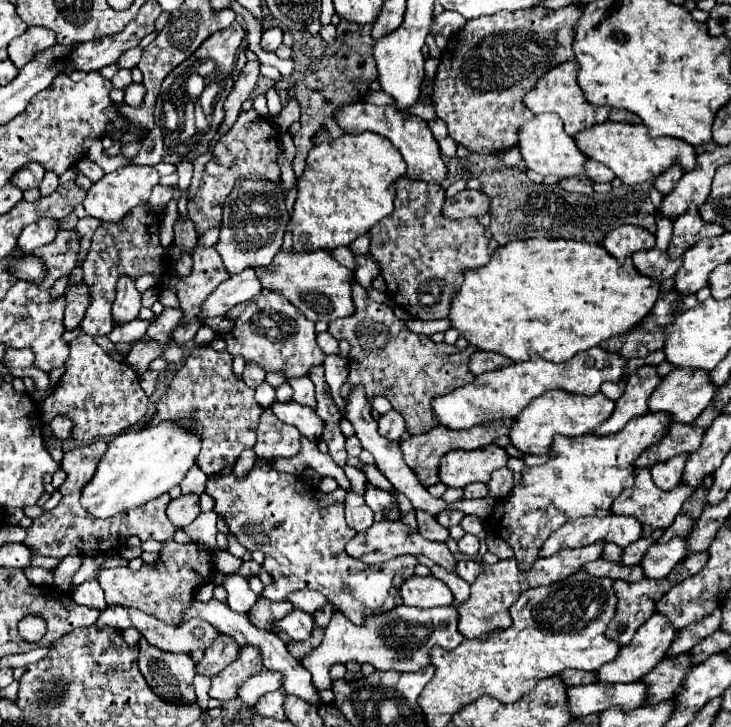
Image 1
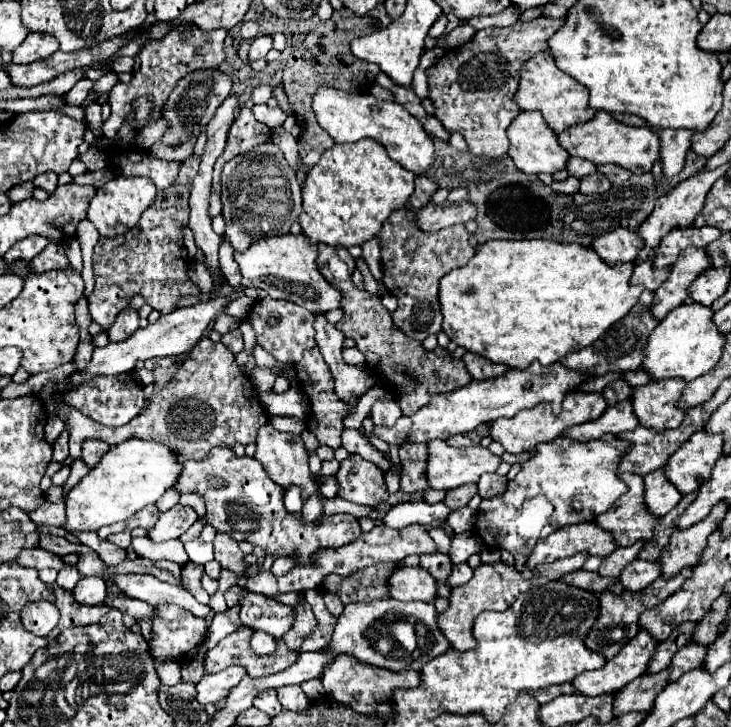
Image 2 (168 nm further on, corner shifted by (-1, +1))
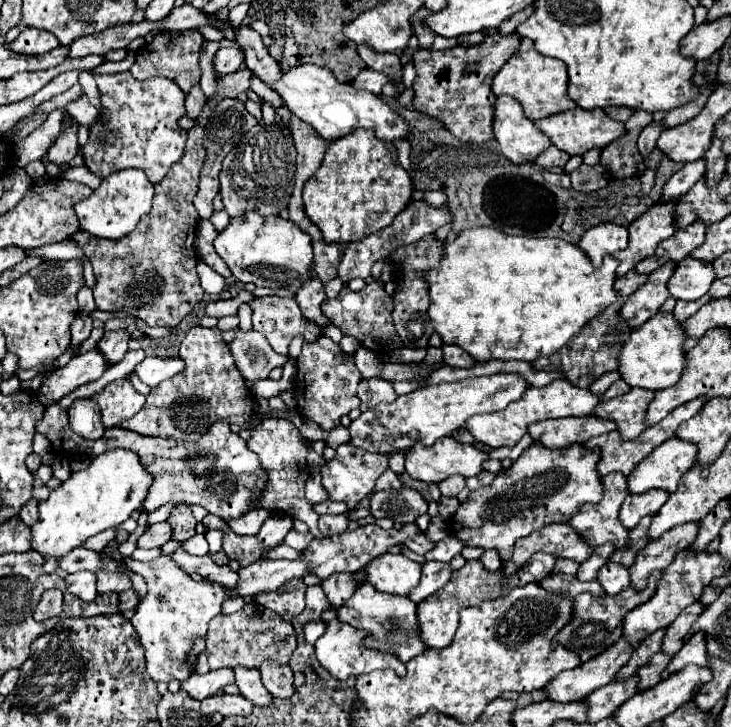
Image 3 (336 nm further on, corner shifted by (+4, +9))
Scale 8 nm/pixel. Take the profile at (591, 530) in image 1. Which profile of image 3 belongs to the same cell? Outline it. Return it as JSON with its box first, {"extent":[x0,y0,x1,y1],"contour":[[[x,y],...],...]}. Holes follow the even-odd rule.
{"extent":[513,524,591,564],"contour":[[[549,524],[549,528],[543,528],[541,532],[533,532],[527,538],[517,540],[513,564],[525,564],[535,552],[547,552],[557,558],[569,558],[581,564],[589,558],[591,548],[585,548],[585,544],[577,540],[577,532],[573,532],[569,524]]]}

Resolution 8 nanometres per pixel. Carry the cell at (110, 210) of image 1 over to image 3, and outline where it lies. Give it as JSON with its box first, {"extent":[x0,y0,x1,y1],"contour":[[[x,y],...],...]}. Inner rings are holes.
{"extent":[75,168,153,240],"contour":[[[127,168],[115,172],[109,178],[103,178],[101,186],[93,190],[89,198],[75,204],[75,216],[83,232],[97,238],[119,240],[127,236],[137,226],[141,216],[145,216],[151,210],[151,200],[153,200],[153,184],[147,180],[147,176],[137,168]]]}

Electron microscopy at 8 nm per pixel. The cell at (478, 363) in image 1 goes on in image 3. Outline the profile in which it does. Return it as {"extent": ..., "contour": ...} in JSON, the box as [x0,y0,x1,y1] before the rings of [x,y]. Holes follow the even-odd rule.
{"extent":[441,344,475,368],"contour":[[[443,344],[441,350],[443,350],[443,360],[449,366],[455,366],[455,368],[471,368],[475,364],[475,360],[463,348],[459,348],[459,346]]]}

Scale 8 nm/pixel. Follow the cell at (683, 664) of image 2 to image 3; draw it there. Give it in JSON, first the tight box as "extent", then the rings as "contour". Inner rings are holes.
{"extent":[637,652,669,692],"contour":[[[657,652],[649,664],[645,664],[643,668],[639,668],[637,676],[639,676],[639,684],[637,684],[637,690],[643,692],[643,690],[649,690],[653,688],[657,682],[661,682],[661,672],[665,670],[665,666],[669,664],[669,656],[665,656],[663,652]]]}

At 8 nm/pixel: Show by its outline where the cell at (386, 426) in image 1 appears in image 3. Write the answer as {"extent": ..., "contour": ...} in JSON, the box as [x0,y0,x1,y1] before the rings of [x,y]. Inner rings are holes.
{"extent":[357,378,397,408],"contour":[[[381,378],[361,380],[359,388],[357,388],[357,396],[367,408],[375,408],[381,402],[393,402],[397,398],[393,384],[387,380],[381,380]]]}

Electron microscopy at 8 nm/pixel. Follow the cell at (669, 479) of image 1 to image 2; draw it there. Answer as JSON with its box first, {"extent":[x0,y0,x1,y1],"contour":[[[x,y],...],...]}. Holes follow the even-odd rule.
{"extent":[644,468,682,516],"contour":[[[658,468],[650,474],[646,474],[644,484],[646,484],[646,506],[650,508],[650,512],[654,512],[658,516],[668,514],[682,498],[682,494],[666,478],[664,468]]]}

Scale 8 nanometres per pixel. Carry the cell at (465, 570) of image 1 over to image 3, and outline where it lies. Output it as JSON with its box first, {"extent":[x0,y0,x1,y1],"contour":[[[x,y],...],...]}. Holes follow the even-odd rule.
{"extent":[407,562,451,602],"contour":[[[425,562],[421,566],[421,580],[419,586],[413,588],[407,598],[411,602],[421,602],[423,598],[431,596],[433,592],[437,592],[439,588],[443,588],[449,582],[451,576],[451,566],[447,562]]]}

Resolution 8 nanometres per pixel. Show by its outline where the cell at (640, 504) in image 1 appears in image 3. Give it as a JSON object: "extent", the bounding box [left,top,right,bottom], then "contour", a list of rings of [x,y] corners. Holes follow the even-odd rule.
{"extent":[567,472,629,548],"contour":[[[613,472],[609,476],[603,476],[601,482],[603,482],[603,498],[597,502],[597,504],[583,504],[579,508],[579,512],[567,522],[591,548],[595,546],[601,546],[605,542],[611,542],[615,548],[623,548],[627,544],[627,538],[629,538],[629,530],[621,526],[619,522],[619,508],[627,496],[627,484],[625,484],[625,476],[621,476],[619,472]]]}

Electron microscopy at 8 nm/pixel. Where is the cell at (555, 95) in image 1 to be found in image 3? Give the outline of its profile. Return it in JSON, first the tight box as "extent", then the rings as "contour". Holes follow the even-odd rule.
{"extent":[491,38,575,122],"contour":[[[521,38],[517,52],[493,76],[491,90],[493,90],[495,96],[501,96],[501,94],[513,96],[521,104],[525,116],[535,122],[535,120],[547,118],[549,114],[557,114],[557,112],[565,112],[565,110],[575,108],[573,100],[569,100],[565,96],[565,84],[567,84],[567,68],[565,68],[565,64],[561,60],[557,60],[557,58],[541,56],[533,48],[531,40]]]}

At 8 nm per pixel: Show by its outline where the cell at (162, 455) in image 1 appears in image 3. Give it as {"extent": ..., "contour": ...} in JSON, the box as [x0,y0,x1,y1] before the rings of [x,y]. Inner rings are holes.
{"extent":[31,450,151,556],"contour":[[[109,450],[93,458],[91,466],[73,472],[59,488],[51,490],[47,500],[39,502],[39,520],[31,526],[31,550],[41,556],[67,556],[73,548],[85,544],[87,538],[119,526],[125,522],[133,510],[139,510],[151,476],[141,468],[135,452],[129,450]]]}

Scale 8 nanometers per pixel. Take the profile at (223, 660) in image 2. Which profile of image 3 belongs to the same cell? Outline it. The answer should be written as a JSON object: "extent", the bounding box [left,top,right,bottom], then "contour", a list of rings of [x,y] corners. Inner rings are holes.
{"extent":[207,604,297,670],"contour":[[[245,604],[239,612],[233,614],[219,614],[209,622],[209,632],[207,632],[207,658],[209,658],[209,668],[219,670],[219,668],[235,668],[235,666],[247,666],[247,668],[257,668],[261,660],[273,658],[277,662],[289,660],[293,654],[293,648],[297,646],[297,638],[293,636],[293,626],[285,622],[281,616],[277,616],[269,608],[261,608],[259,604]]]}

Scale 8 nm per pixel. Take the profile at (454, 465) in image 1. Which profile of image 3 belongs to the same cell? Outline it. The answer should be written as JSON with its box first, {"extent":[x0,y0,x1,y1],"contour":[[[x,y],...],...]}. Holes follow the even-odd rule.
{"extent":[405,436,487,484],"contour":[[[451,436],[449,438],[441,438],[437,440],[437,444],[433,446],[425,446],[425,444],[415,444],[407,454],[405,454],[405,472],[413,478],[413,480],[421,480],[427,484],[433,482],[441,482],[453,474],[461,474],[465,478],[469,476],[477,476],[483,468],[483,460],[487,458],[485,452],[473,448],[471,444],[459,444],[455,442]]]}

